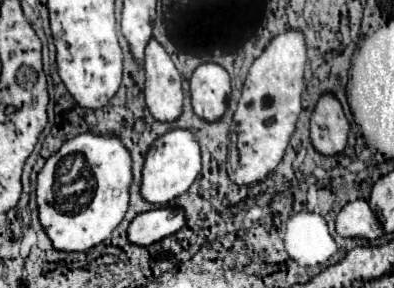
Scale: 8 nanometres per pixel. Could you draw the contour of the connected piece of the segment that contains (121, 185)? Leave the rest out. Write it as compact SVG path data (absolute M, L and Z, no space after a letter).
M91 131L65 141L61 149L47 159L37 179L37 205L39 221L57 251L85 251L113 233L129 207L129 187L133 181L131 163L131 155L117 135L95 137Z

